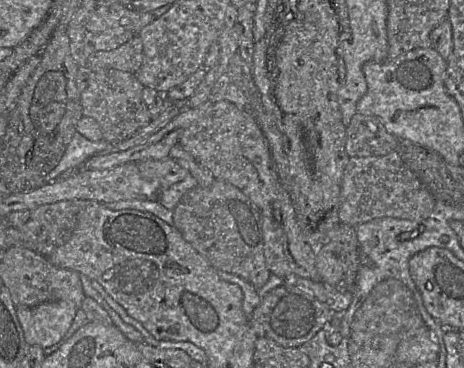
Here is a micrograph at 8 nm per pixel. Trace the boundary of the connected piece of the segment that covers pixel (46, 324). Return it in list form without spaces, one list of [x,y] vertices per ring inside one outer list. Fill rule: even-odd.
[[[69,301],[47,302],[35,307],[16,306],[17,318],[22,327],[25,341],[29,346],[38,345],[43,349],[62,340],[71,327],[77,310],[75,304]]]

